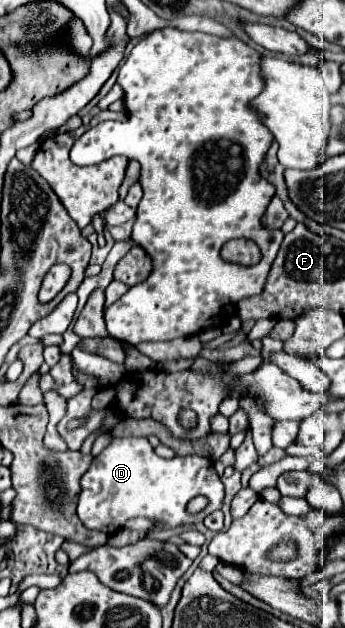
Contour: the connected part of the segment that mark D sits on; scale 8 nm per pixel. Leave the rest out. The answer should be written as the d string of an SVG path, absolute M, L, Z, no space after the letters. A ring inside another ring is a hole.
M132 436L130 438L114 438L92 460L92 466L82 476L80 486L82 486L82 492L78 498L78 516L80 516L82 524L90 530L100 530L108 536L122 530L124 524L136 516L156 520L160 524L160 530L174 530L184 524L200 524L208 514L212 514L214 510L220 510L222 500L224 500L224 484L222 484L218 472L214 470L214 462L210 458L192 454L192 456L174 456L168 460L168 458L156 456L154 448L150 446L150 442L146 438L132 438ZM198 494L210 498L208 514L194 514L192 516L186 512L186 504Z

